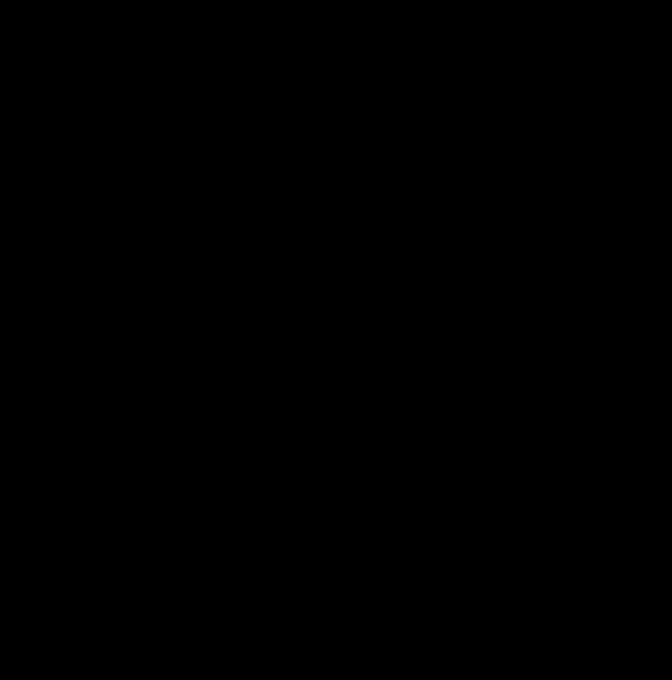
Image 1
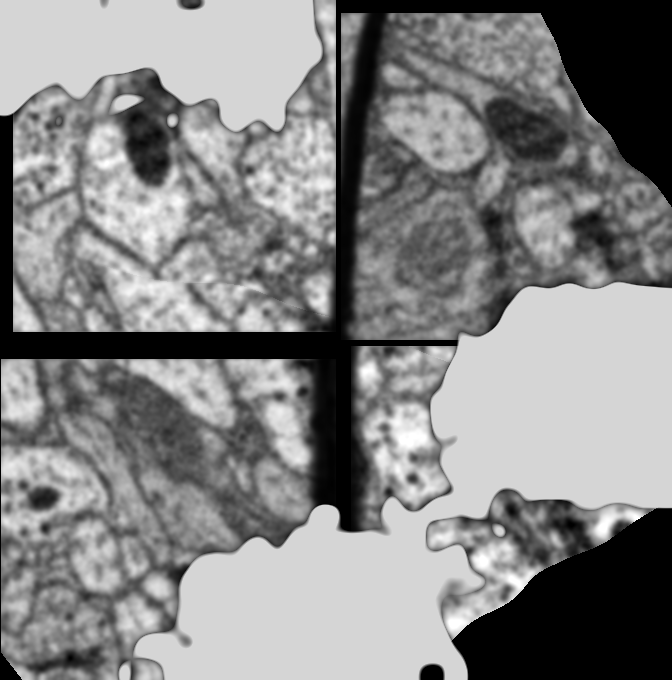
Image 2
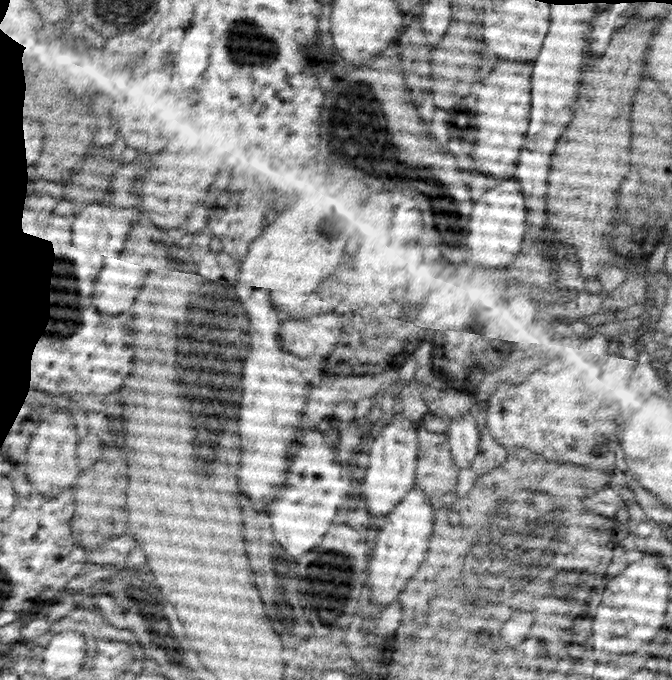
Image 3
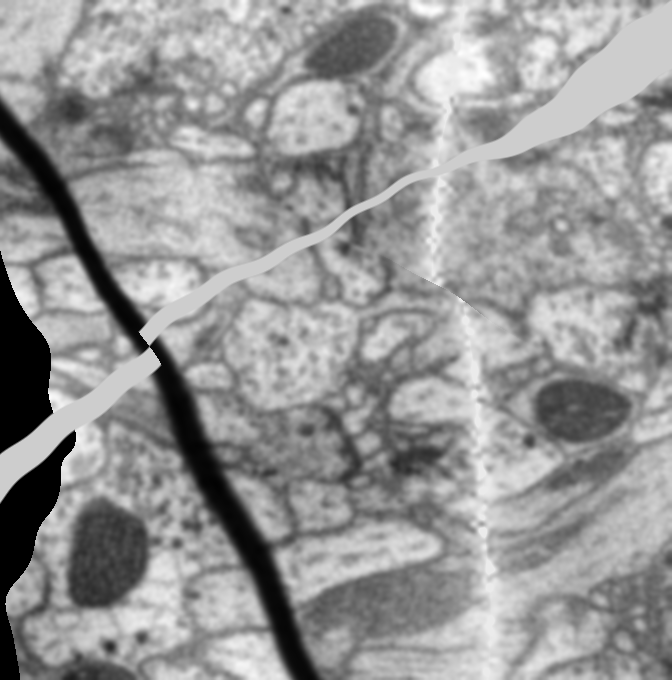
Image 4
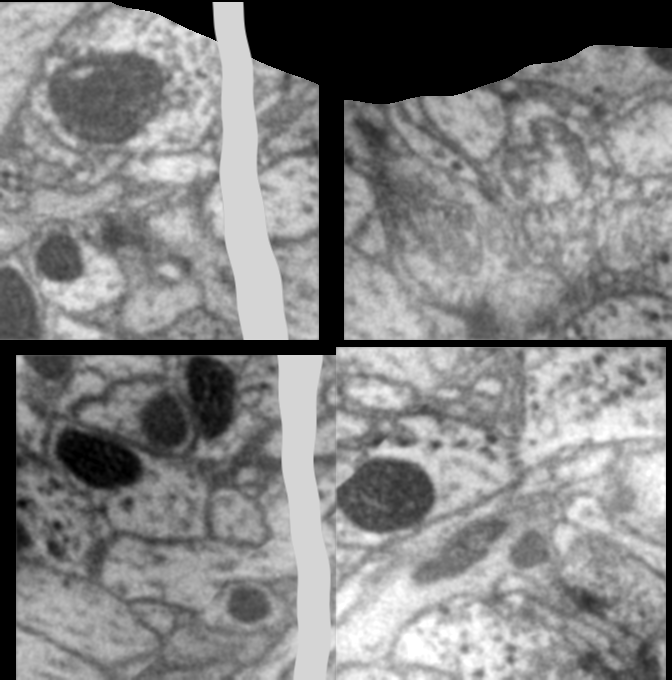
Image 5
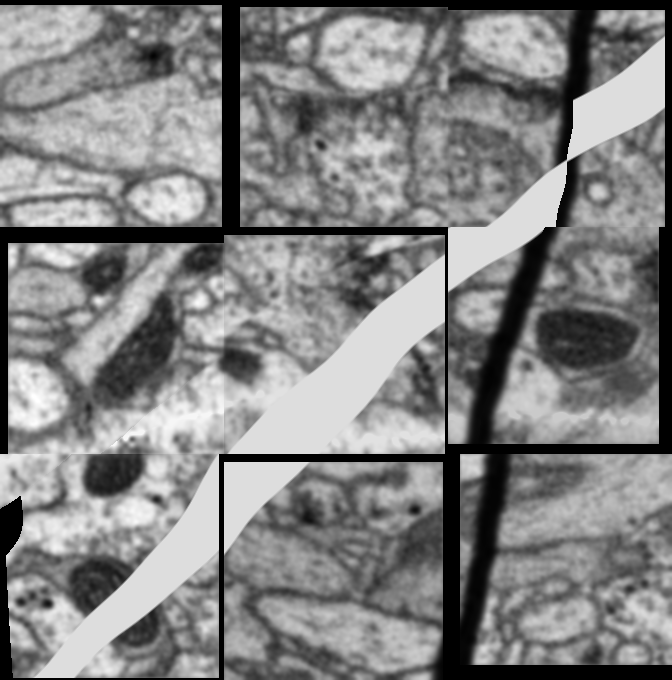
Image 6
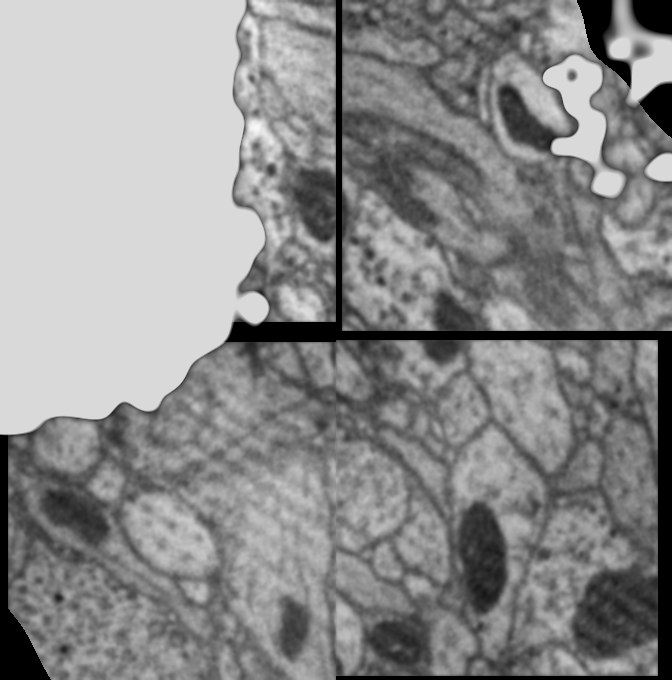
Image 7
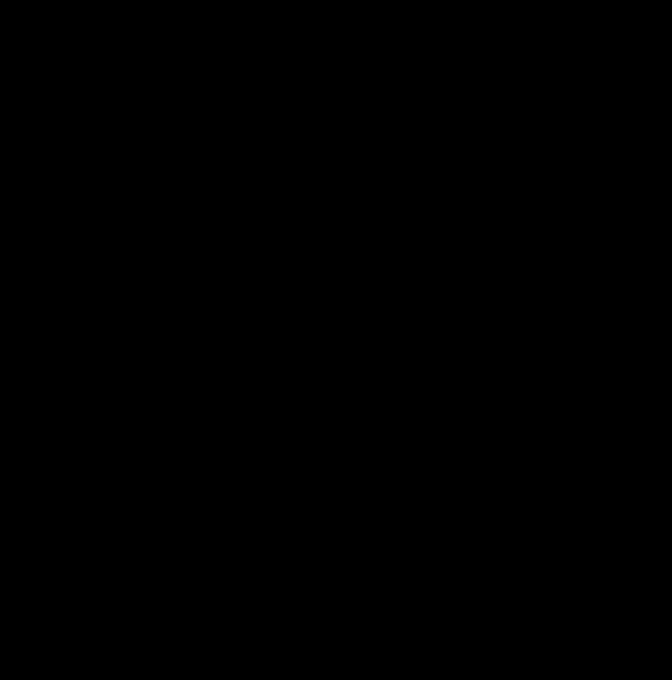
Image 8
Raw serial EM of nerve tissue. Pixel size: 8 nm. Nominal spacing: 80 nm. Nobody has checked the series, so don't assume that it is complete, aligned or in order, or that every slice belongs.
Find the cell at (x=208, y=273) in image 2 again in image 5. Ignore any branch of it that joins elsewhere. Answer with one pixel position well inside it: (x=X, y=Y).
(x=233, y=517)

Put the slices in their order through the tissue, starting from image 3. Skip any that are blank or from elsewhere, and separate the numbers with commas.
3, 6, 4, 2, 7, 5

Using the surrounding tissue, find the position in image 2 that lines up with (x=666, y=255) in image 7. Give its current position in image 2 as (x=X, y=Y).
(x=40, y=476)

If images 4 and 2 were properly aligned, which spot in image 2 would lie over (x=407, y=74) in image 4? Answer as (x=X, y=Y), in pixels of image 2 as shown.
(x=531, y=188)

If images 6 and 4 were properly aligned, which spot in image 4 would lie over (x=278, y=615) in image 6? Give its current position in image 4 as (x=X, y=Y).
(x=251, y=659)

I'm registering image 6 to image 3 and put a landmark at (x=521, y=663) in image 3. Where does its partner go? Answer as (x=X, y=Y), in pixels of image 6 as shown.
(x=585, y=165)

